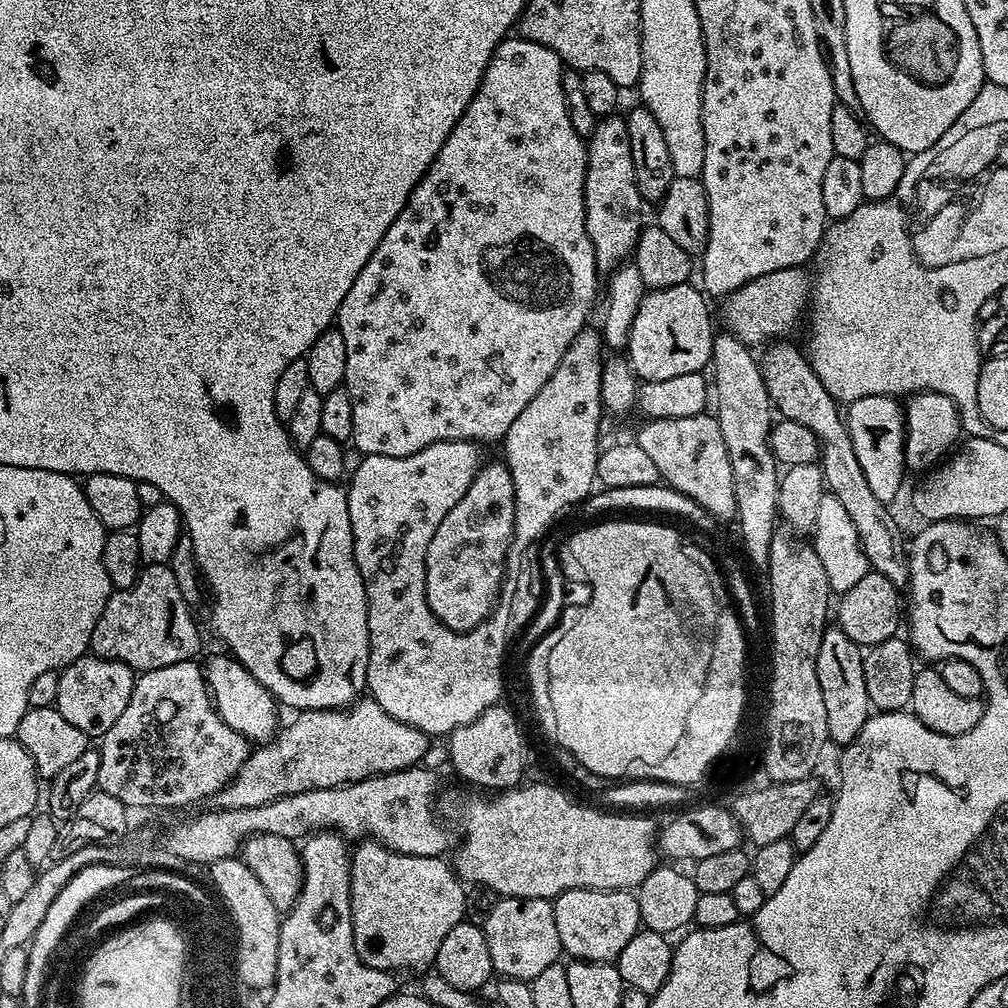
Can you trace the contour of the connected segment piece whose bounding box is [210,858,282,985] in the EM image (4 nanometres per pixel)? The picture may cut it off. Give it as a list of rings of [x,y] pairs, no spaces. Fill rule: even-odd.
[[[233,858],[219,860],[210,865],[212,884],[220,891],[219,899],[229,914],[240,925],[240,972],[244,980],[252,984],[272,983],[276,980],[278,966],[278,934],[280,933],[281,913],[276,911],[274,902],[266,890],[262,890],[262,882],[254,878],[250,866],[246,866],[243,859]]]

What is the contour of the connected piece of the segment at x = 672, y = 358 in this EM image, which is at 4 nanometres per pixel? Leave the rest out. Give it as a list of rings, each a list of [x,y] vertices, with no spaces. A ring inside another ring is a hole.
[[[694,284],[653,288],[638,306],[634,326],[630,326],[626,359],[641,381],[662,382],[662,378],[704,372],[711,365],[714,331],[712,316],[708,313],[709,301]]]

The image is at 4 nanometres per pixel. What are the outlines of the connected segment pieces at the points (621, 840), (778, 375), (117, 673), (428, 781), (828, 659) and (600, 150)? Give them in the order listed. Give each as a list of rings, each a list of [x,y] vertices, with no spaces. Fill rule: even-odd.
[[[528,784],[487,795],[468,796],[456,804],[456,816],[464,831],[464,841],[455,849],[454,867],[461,881],[481,884],[497,897],[542,898],[552,900],[566,890],[589,888],[599,892],[639,889],[648,875],[658,867],[658,824],[648,814],[599,812],[584,804],[575,804],[566,793],[552,784]]]
[[[785,339],[769,343],[759,353],[760,373],[766,382],[766,390],[770,394],[775,411],[790,422],[798,422],[798,426],[806,426],[820,439],[819,465],[824,472],[824,486],[831,495],[838,498],[846,509],[854,528],[858,531],[860,545],[866,554],[869,567],[884,578],[890,580],[897,590],[907,589],[909,584],[909,562],[906,542],[900,538],[896,520],[889,505],[879,502],[874,492],[866,483],[866,476],[858,466],[858,458],[854,455],[854,446],[850,442],[850,434],[842,408],[822,386],[818,374],[803,351],[799,352],[794,345]]]
[[[91,654],[79,656],[73,664],[69,664],[60,672],[58,698],[54,706],[58,714],[62,714],[62,718],[66,718],[66,722],[71,722],[77,730],[82,730],[82,734],[86,734],[89,738],[102,738],[106,730],[110,730],[110,726],[118,722],[122,710],[126,710],[126,702],[130,702],[130,694],[136,685],[136,678],[137,673],[122,661],[107,660]]]
[[[417,766],[383,772],[380,776],[356,780],[352,784],[339,784],[337,788],[290,794],[286,798],[266,802],[264,806],[250,806],[248,809],[254,812],[254,824],[246,830],[246,834],[242,834],[242,838],[238,838],[239,844],[234,844],[234,851],[239,853],[249,836],[263,832],[296,842],[313,832],[331,830],[352,842],[367,837],[398,854],[443,857],[444,851],[453,847],[452,832],[432,809],[436,800],[436,776],[433,769]]]
[[[838,626],[824,630],[822,646],[818,646],[818,686],[822,686],[822,703],[826,705],[828,739],[841,746],[852,743],[868,721],[870,705],[867,698],[861,645],[855,644]]]
[[[613,114],[603,117],[587,137],[588,169],[584,183],[584,205],[586,206],[586,230],[594,246],[594,258],[601,273],[611,274],[633,255],[636,239],[640,236],[640,191],[634,182],[634,158],[630,158],[630,134],[626,134],[626,119],[623,115]]]

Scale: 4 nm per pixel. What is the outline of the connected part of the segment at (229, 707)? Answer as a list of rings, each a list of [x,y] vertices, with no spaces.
[[[224,654],[228,656],[212,656],[208,661],[203,661],[204,680],[208,683],[208,694],[212,697],[212,704],[216,707],[217,714],[222,718],[222,722],[226,722],[226,726],[230,726],[230,730],[238,730],[238,734],[242,734],[250,742],[267,742],[276,735],[278,731],[278,723],[276,724],[276,708],[278,702],[267,690],[260,684],[260,676],[255,671],[249,670],[245,665],[241,664],[239,659],[232,654]]]

